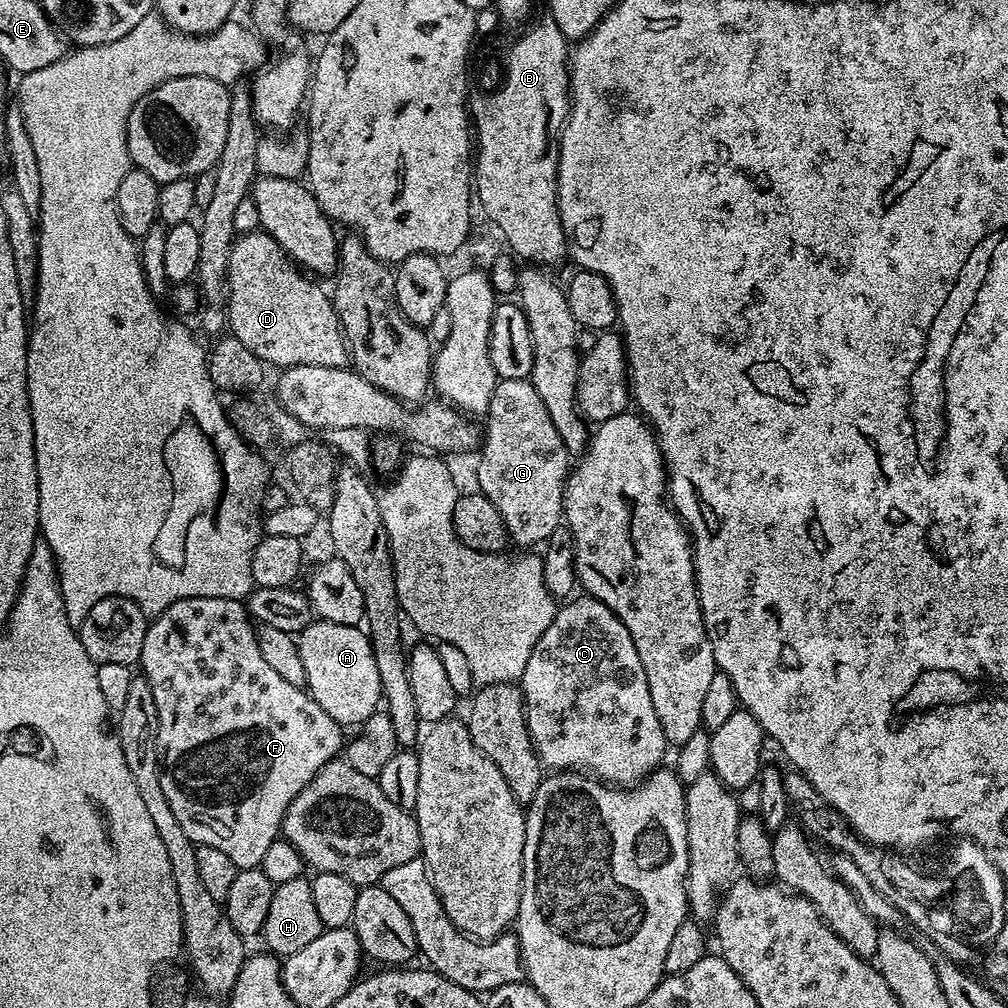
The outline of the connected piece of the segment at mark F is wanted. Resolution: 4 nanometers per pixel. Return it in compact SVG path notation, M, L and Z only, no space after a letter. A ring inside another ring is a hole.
M186 598L174 602L165 612L160 613L148 625L148 633L146 634L146 642L142 646L142 654L140 655L139 667L142 674L150 682L150 690L154 690L154 706L156 707L156 753L160 759L160 785L162 786L162 794L166 794L166 802L170 802L170 810L174 810L174 818L178 818L178 823L182 825L182 830L186 830L186 834L192 839L193 844L199 846L214 846L214 850L222 850L222 854L226 854L230 858L230 862L234 862L234 866L239 869L259 868L266 849L269 848L270 842L274 842L282 832L284 823L284 815L290 806L290 802L294 802L294 798L298 798L298 794L308 785L314 778L314 774L318 774L318 770L322 766L326 766L326 762L337 759L341 755L342 749L346 744L346 736L343 736L342 725L334 722L334 718L330 718L330 714L326 714L326 710L322 710L322 706L318 706L318 702L314 702L304 688L298 686L290 686L290 682L285 682L275 670L266 662L266 658L262 658L262 650L258 650L258 638L256 637L256 628L251 616L248 615L248 609L239 600L231 600L230 598Z

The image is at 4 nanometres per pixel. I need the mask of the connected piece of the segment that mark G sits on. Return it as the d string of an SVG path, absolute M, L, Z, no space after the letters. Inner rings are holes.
M497 379L486 413L487 420L488 425L485 423L482 428L482 451L479 453L480 465L476 468L475 487L497 507L505 522L509 541L513 545L516 543L520 550L535 549L532 548L535 544L536 547L543 545L550 534L561 527L564 518L564 486L568 482L570 471L570 453L566 450L558 430L554 430L550 413L546 411L542 398L538 398L538 390L534 390L531 379Z

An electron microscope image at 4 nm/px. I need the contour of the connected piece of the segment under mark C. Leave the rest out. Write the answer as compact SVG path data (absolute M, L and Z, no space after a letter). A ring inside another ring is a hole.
M580 594L569 599L563 606L557 607L554 622L550 622L546 634L542 634L542 638L538 638L538 646L534 646L534 650L530 650L530 662L526 662L526 670L520 676L518 687L524 696L524 713L530 730L530 738L536 748L536 755L539 756L540 763L545 769L582 772L591 774L595 779L606 784L631 786L639 784L645 776L649 776L661 767L663 760L660 759L664 756L666 741L662 722L658 722L658 714L654 714L654 702L650 698L646 670L642 670L642 658L638 658L638 650L634 650L634 638L630 638L630 630L626 630L626 626L614 614L614 610L610 610L610 606L598 602L593 596Z

